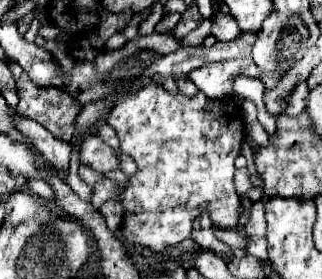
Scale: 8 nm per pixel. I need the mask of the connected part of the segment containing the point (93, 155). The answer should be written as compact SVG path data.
M97 134L87 136L85 142L81 144L81 162L89 164L91 168L103 174L111 170L119 170L121 166L117 152L113 152L113 148L105 144Z

